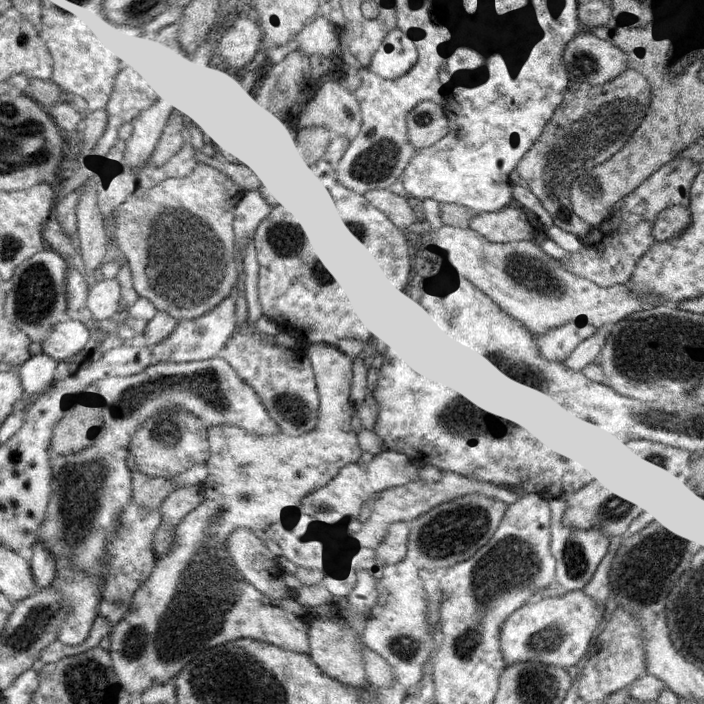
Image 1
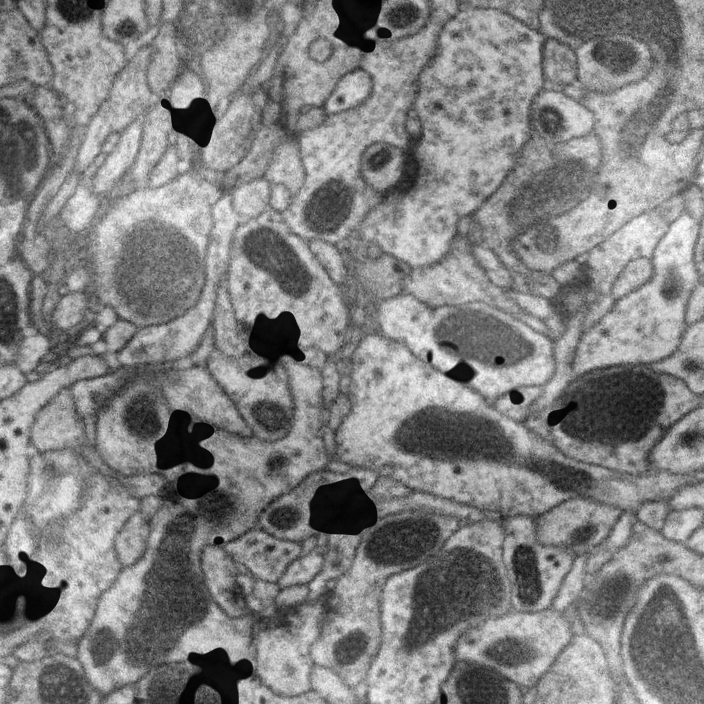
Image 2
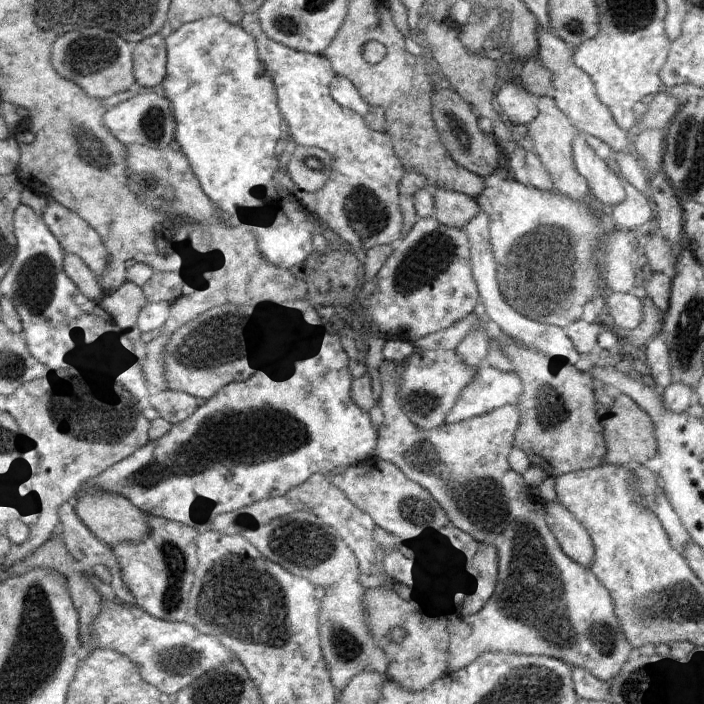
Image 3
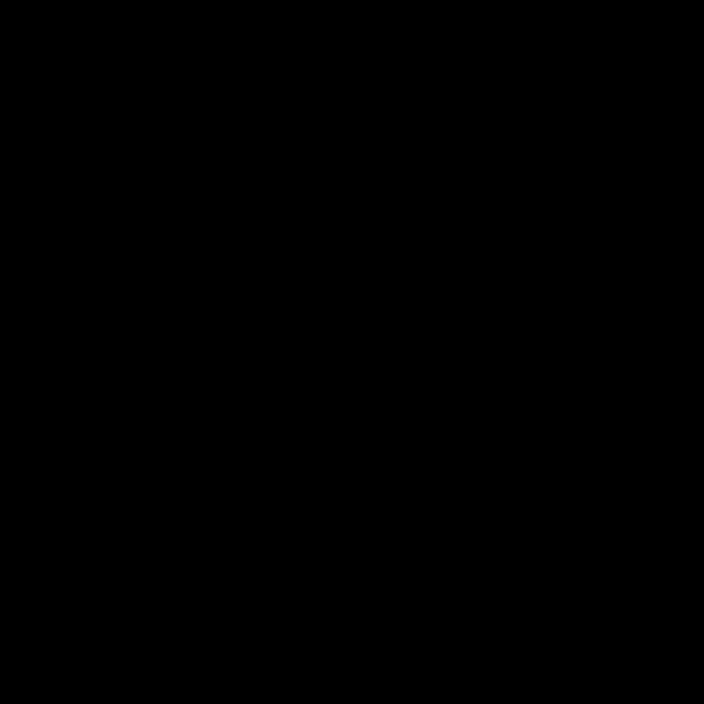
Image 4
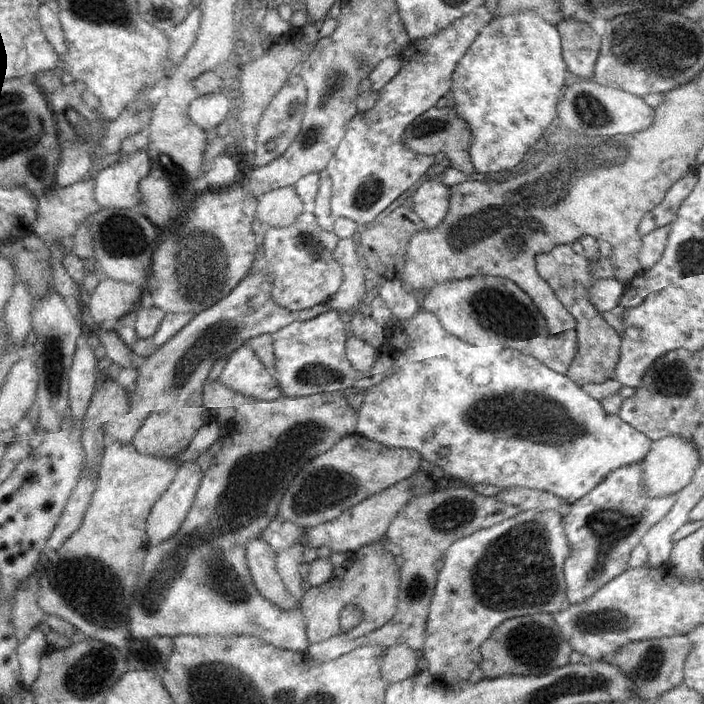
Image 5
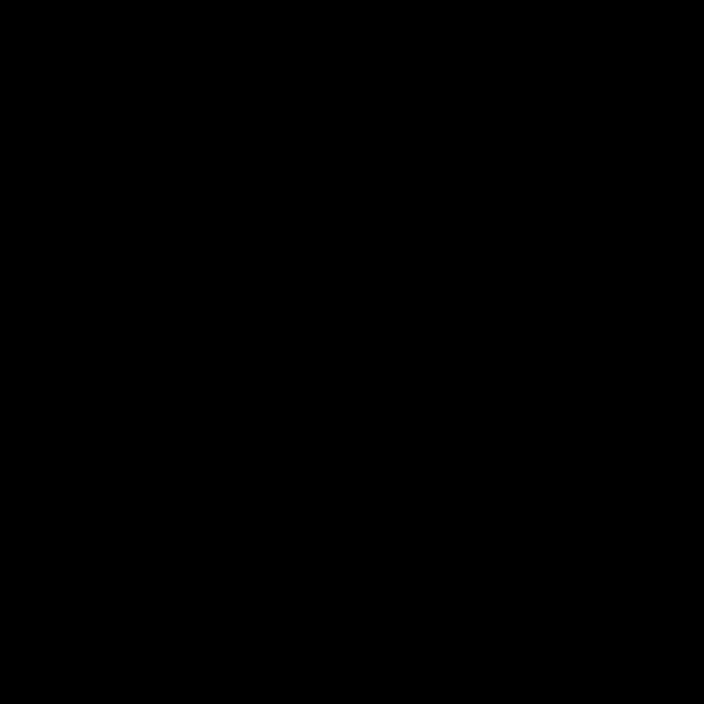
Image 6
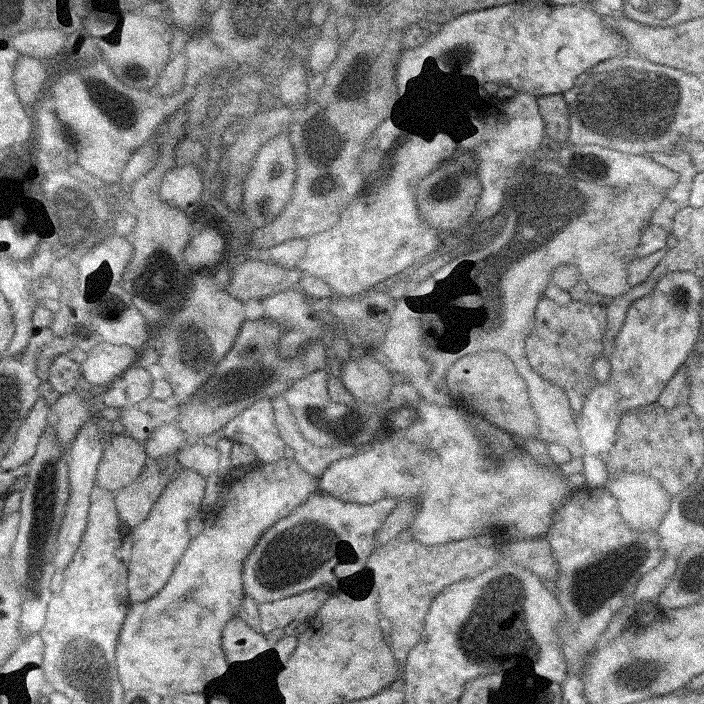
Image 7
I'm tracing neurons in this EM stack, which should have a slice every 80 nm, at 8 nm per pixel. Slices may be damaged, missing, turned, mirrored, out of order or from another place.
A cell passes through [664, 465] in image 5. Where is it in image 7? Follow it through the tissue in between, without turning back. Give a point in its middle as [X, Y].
[642, 500]

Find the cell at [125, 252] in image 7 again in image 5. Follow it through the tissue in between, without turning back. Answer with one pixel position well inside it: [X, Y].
[118, 189]

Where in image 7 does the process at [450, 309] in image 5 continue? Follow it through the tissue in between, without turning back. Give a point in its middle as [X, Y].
[485, 384]

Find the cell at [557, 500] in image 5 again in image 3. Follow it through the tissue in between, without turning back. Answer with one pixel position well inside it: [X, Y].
[267, 510]

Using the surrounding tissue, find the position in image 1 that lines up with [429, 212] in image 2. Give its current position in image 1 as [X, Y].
[481, 160]

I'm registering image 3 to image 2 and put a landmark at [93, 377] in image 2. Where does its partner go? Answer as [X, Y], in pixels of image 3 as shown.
[601, 382]

